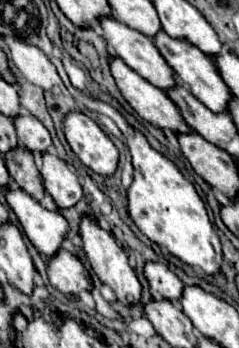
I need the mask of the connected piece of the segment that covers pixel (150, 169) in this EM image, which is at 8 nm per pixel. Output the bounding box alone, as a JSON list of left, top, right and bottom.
[30,30,222,274]

